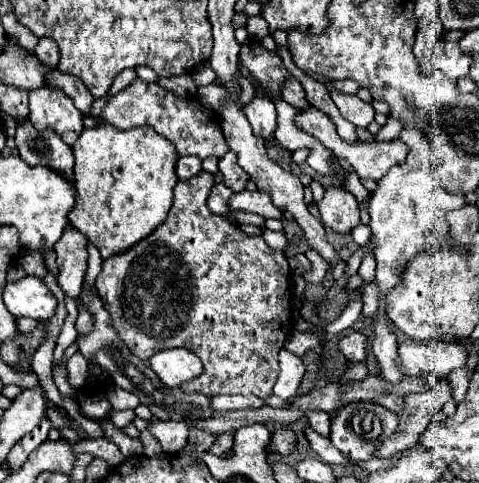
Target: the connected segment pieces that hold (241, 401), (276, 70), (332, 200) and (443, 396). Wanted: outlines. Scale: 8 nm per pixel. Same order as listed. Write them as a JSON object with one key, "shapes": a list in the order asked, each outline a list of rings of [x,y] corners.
{"shapes":[[[[256,395],[250,397],[214,397],[212,405],[216,407],[216,411],[228,411],[228,409],[256,409],[262,407],[264,401],[260,401]]],[[[244,43],[240,49],[240,61],[264,87],[280,97],[280,85],[290,77],[290,73],[276,53],[262,49],[260,43]]],[[[342,187],[326,189],[324,197],[318,201],[318,209],[324,227],[338,235],[350,233],[360,223],[356,199]]],[[[442,377],[432,389],[420,395],[404,397],[404,411],[400,413],[400,423],[390,439],[386,439],[374,453],[378,459],[392,457],[418,443],[420,435],[426,431],[430,417],[442,409],[442,405],[452,397],[446,377]]]]}

